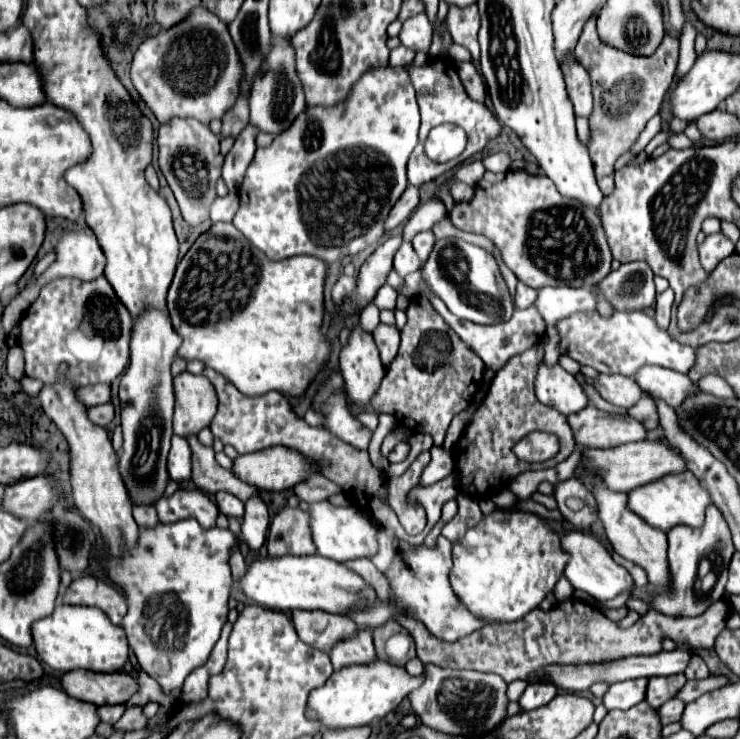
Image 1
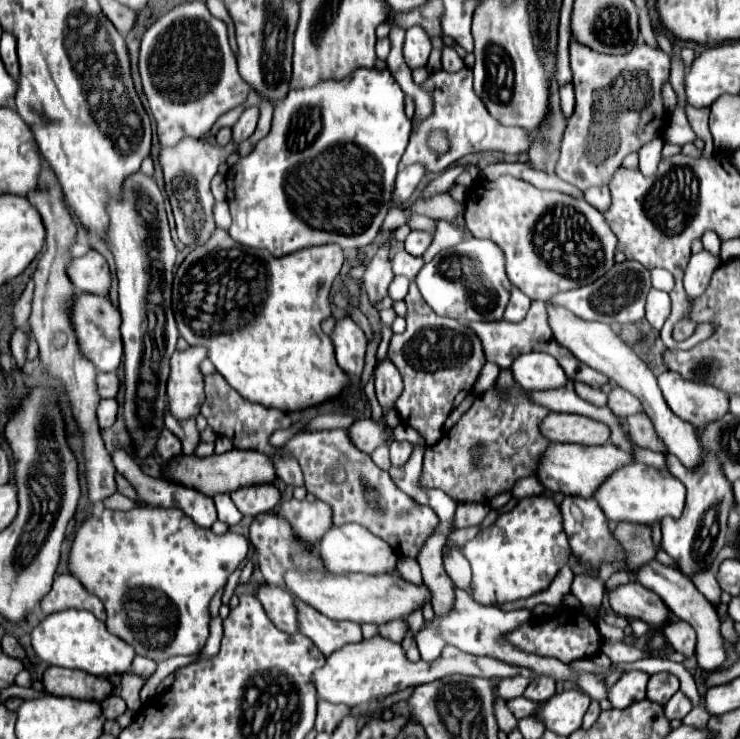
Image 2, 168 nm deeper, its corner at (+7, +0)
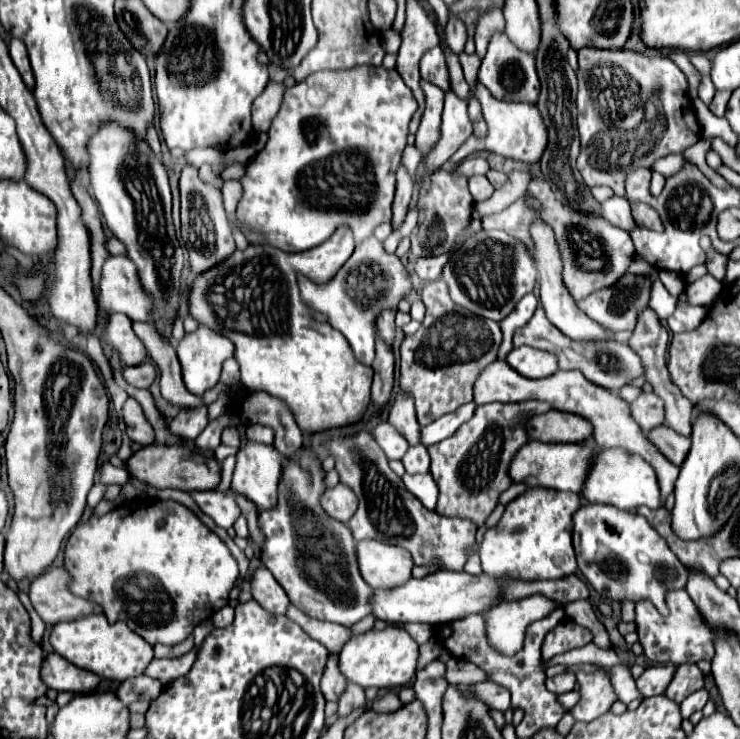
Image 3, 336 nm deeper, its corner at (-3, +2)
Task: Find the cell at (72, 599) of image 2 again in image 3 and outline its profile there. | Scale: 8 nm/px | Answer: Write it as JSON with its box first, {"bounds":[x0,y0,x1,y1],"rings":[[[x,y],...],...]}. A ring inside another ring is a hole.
{"bounds":[29,566,101,626],"rings":[[[51,566],[41,576],[31,580],[29,600],[47,626],[71,622],[101,610],[95,602],[71,594],[67,590],[67,580],[69,574],[57,566]]]}

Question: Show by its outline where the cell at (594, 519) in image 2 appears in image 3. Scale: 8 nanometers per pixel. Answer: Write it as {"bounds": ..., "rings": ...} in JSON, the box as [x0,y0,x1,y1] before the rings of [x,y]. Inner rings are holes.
{"bounds":[573,504,689,614],"rings":[[[587,504],[573,520],[577,564],[593,590],[615,602],[649,600],[661,614],[667,614],[665,594],[685,588],[689,568],[679,562],[665,538],[661,538],[641,514],[625,512],[607,504]]]}

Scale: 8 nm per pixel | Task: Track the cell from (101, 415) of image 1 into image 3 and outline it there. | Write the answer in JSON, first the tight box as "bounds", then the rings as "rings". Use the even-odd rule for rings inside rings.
{"bounds":[123,398,155,446],"rings":[[[129,398],[129,400],[125,402],[125,406],[123,406],[123,420],[125,420],[125,426],[127,426],[127,436],[129,436],[133,442],[137,442],[137,444],[141,444],[141,446],[155,442],[153,428],[151,428],[151,424],[147,422],[141,406],[139,406],[133,398]]]}

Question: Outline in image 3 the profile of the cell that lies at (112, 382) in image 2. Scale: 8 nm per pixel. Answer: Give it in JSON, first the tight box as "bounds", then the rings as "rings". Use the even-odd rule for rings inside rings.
{"bounds":[125,362,155,388],"rings":[[[143,362],[143,364],[137,364],[137,366],[129,366],[125,368],[125,380],[137,388],[149,388],[155,380],[155,364],[153,362]]]}

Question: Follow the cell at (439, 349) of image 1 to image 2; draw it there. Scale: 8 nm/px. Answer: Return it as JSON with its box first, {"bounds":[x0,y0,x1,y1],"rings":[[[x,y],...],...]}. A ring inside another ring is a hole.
{"bounds":[387,282,485,446],"rings":[[[415,282],[409,286],[405,304],[407,330],[391,338],[387,352],[403,376],[403,392],[395,402],[395,410],[405,426],[415,428],[425,438],[425,444],[433,446],[443,436],[443,422],[447,416],[471,392],[485,364],[485,356],[477,336],[473,336],[473,332],[469,332],[469,328],[457,320],[437,316],[421,298]]]}

